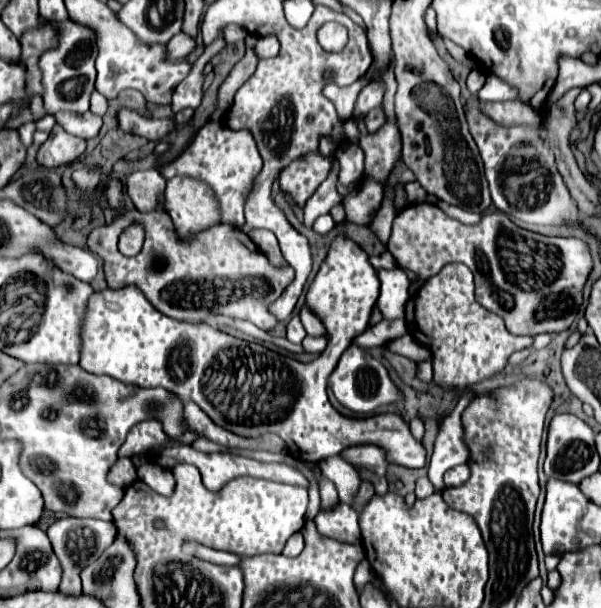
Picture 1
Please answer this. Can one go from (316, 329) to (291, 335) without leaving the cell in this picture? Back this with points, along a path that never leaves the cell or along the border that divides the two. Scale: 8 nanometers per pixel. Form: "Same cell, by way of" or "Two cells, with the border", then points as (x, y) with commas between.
Two cells, with the border (299, 315), (302, 325), (304, 326), (304, 329), (306, 330), (307, 334)

